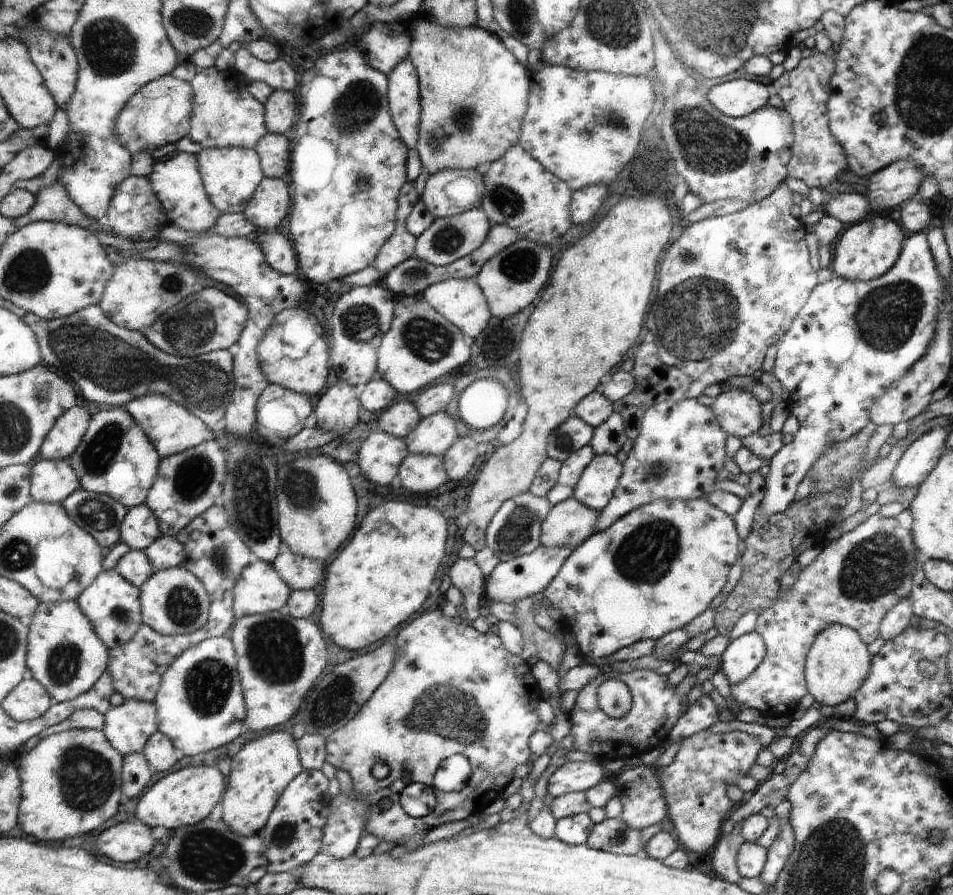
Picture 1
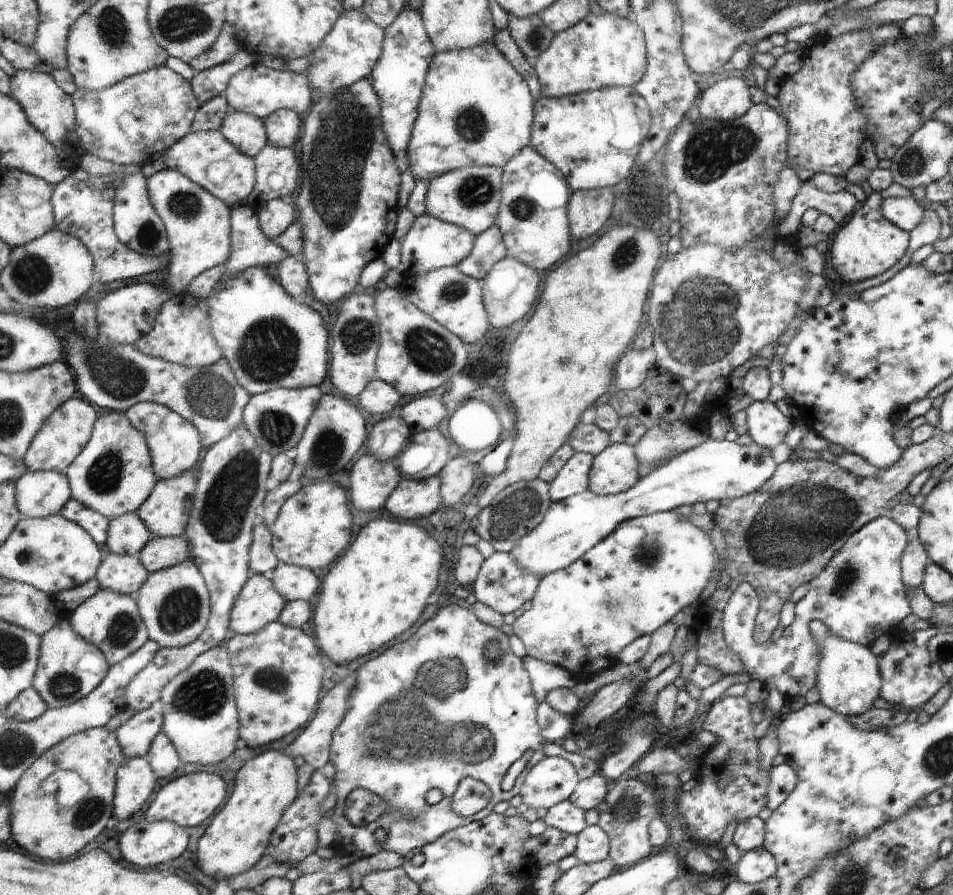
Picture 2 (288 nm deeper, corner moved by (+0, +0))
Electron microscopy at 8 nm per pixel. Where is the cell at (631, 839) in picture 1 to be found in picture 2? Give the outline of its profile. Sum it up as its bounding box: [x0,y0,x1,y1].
[573,826,611,864]

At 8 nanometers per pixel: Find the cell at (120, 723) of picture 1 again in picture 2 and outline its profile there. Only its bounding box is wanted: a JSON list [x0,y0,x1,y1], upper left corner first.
[119,700,165,758]

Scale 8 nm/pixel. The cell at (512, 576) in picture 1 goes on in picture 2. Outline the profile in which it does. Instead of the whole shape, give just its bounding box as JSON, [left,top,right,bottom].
[471,552,541,616]

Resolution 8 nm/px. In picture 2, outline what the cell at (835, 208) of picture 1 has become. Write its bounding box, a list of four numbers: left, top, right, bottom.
[881,198,923,232]

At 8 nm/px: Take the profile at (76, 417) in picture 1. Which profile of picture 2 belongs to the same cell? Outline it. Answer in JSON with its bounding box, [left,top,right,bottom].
[25,396,101,474]

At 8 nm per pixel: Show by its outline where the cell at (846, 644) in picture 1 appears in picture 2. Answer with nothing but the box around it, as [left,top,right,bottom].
[811,622,883,718]

